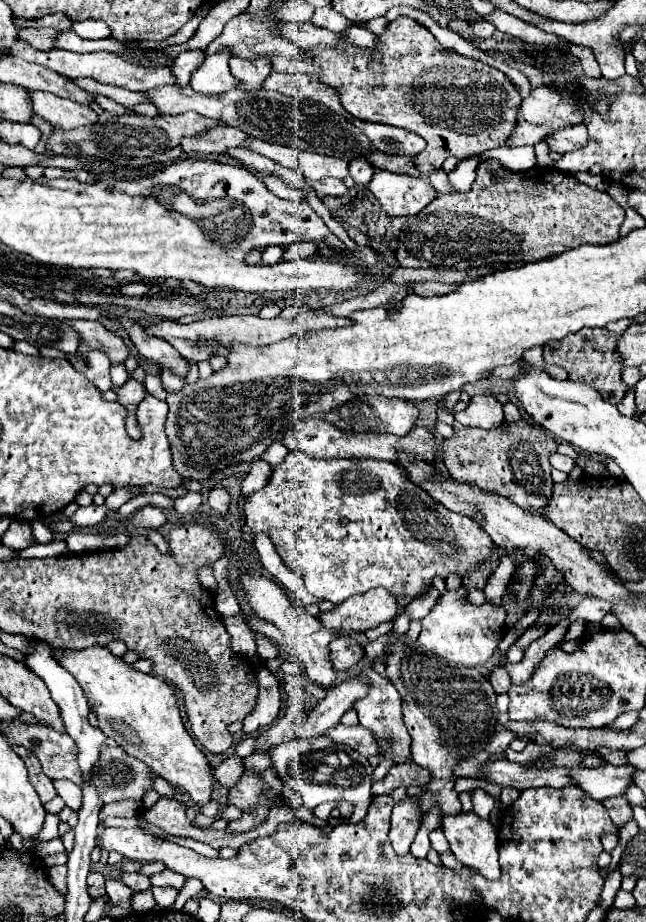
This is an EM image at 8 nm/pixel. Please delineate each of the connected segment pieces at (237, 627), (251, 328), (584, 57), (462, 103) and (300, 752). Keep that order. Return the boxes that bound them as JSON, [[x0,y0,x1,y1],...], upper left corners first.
[[224,618,256,656],[148,314,352,362],[566,44,602,78],[298,16,522,174],[268,736,374,824]]

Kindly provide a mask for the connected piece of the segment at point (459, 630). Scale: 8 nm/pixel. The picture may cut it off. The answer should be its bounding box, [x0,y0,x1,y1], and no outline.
[418,584,506,666]

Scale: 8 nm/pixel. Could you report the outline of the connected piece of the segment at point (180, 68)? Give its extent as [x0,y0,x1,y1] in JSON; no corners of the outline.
[170,50,204,84]

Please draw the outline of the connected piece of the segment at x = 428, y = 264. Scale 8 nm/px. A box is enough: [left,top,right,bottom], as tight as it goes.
[396,162,624,270]

